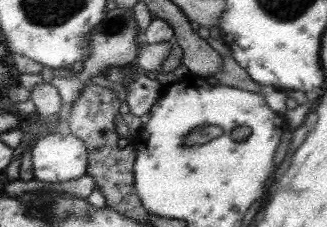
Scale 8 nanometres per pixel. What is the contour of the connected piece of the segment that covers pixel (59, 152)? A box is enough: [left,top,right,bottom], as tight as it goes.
[30,129,88,182]

